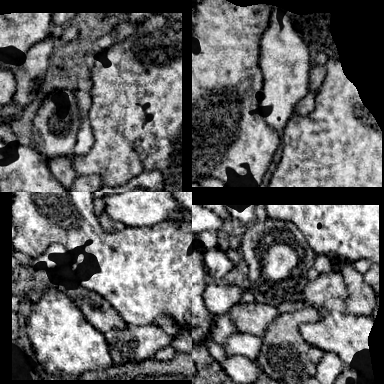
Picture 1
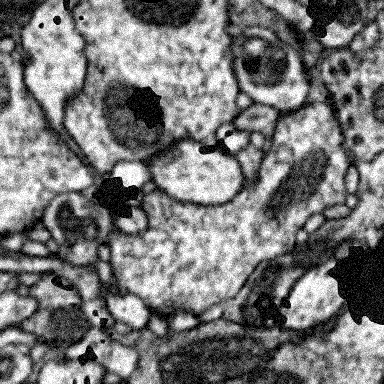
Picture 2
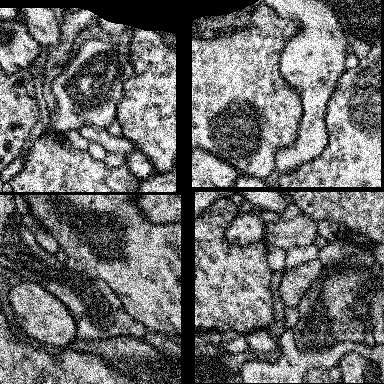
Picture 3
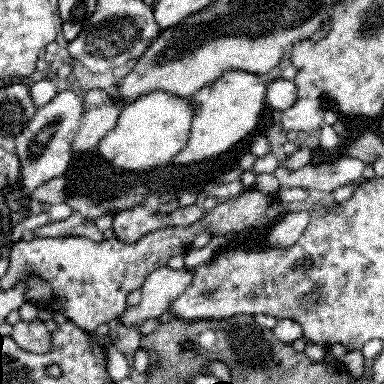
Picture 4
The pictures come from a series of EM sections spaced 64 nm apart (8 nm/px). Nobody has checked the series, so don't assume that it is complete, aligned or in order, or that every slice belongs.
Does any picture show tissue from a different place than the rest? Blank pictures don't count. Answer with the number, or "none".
4

